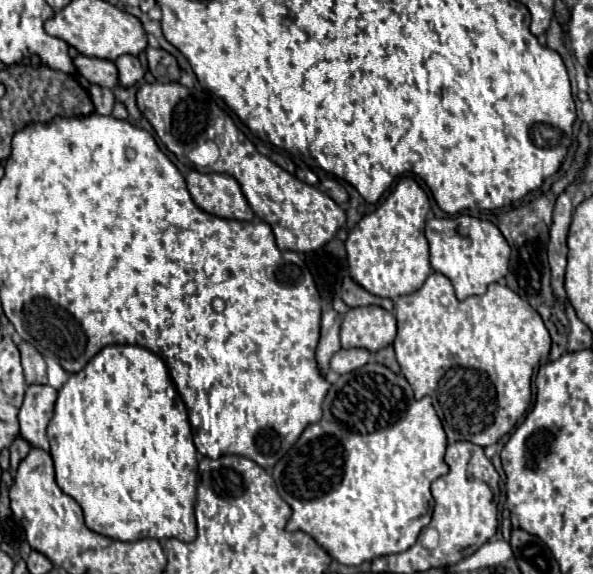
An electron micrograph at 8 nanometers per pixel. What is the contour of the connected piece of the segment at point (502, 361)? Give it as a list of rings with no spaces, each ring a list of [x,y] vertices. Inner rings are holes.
[[[431,273],[421,289],[399,297],[393,311],[397,317],[393,347],[401,373],[409,381],[415,397],[429,395],[433,399],[447,441],[471,441],[487,447],[507,435],[529,407],[533,369],[551,351],[551,337],[539,313],[503,283],[491,283],[483,295],[457,301],[451,281],[441,273]]]

